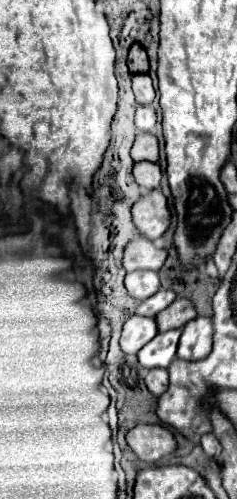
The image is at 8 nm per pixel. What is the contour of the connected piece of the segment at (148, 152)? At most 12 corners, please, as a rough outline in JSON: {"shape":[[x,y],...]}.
{"shape":[[136,133],[132,159],[158,161],[154,133]]}

